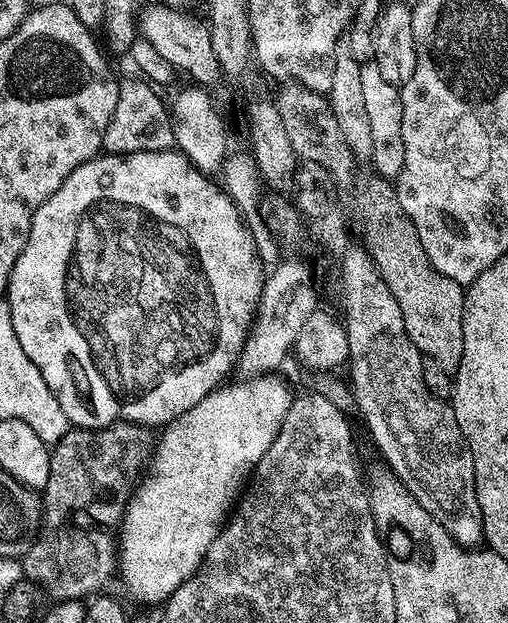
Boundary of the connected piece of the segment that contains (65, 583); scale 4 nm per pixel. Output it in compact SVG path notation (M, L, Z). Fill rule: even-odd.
M43 487L43 514L40 542L27 548L24 558L24 573L29 580L42 585L55 583L64 590L68 599L80 599L103 592L104 588L119 570L119 550L117 540L106 531L96 533L76 533L65 531L68 520L58 507L50 507L50 489ZM45 569L45 570L44 570Z

